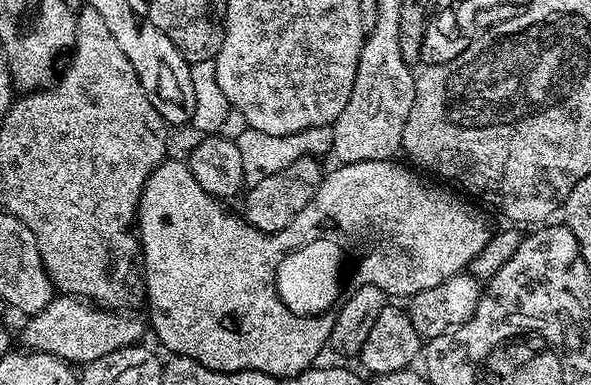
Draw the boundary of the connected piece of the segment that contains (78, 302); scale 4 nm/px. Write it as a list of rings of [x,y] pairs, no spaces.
[[[57,294],[46,305],[44,311],[31,316],[28,323],[18,331],[20,339],[29,351],[41,351],[53,355],[73,365],[83,365],[98,361],[98,357],[106,357],[106,353],[114,353],[120,349],[137,346],[146,335],[146,323],[143,318],[135,319],[135,314],[123,311],[108,311],[105,307],[95,306],[75,295]]]

